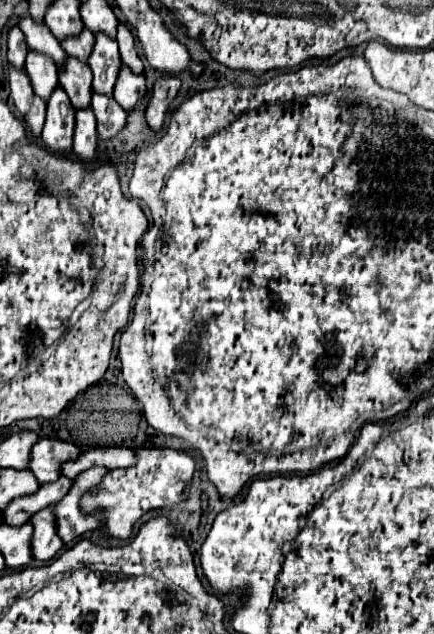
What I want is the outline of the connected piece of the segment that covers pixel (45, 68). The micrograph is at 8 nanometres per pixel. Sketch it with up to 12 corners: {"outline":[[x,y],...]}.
{"outline":[[29,51],[25,71],[35,95],[49,101],[59,85],[55,63]]}

